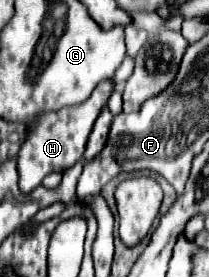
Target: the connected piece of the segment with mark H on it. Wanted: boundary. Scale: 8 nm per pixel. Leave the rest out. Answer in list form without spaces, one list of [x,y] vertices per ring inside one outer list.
[[[105,80],[101,82],[91,98],[87,98],[87,102],[83,102],[83,106],[71,106],[71,110],[57,110],[57,112],[43,112],[37,116],[37,126],[31,130],[29,138],[25,140],[25,144],[19,150],[19,158],[17,158],[17,172],[19,174],[19,188],[27,188],[27,192],[35,190],[41,180],[55,172],[55,170],[67,170],[71,168],[85,150],[87,144],[87,136],[93,128],[95,118],[99,116],[101,108],[105,106],[105,102],[109,100],[113,92],[113,82]]]

